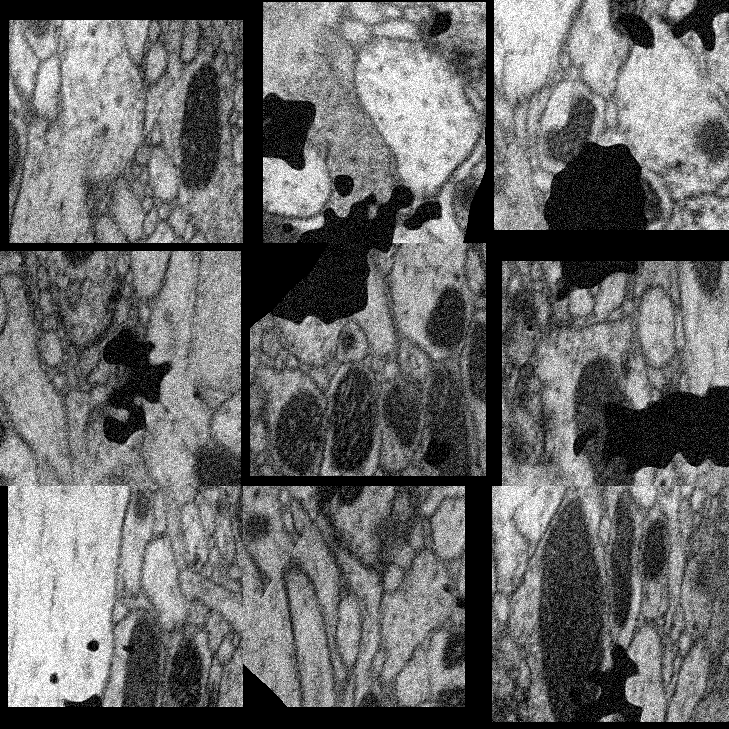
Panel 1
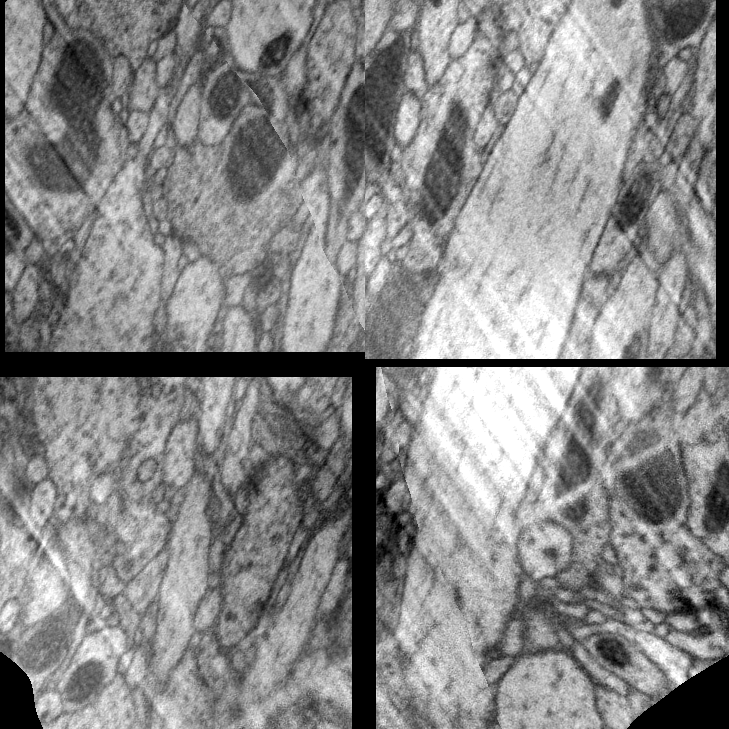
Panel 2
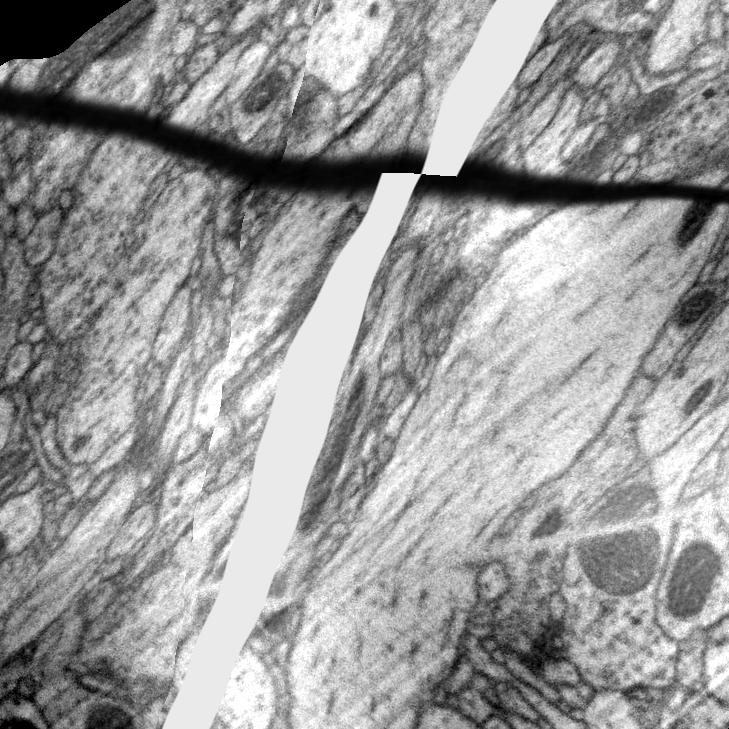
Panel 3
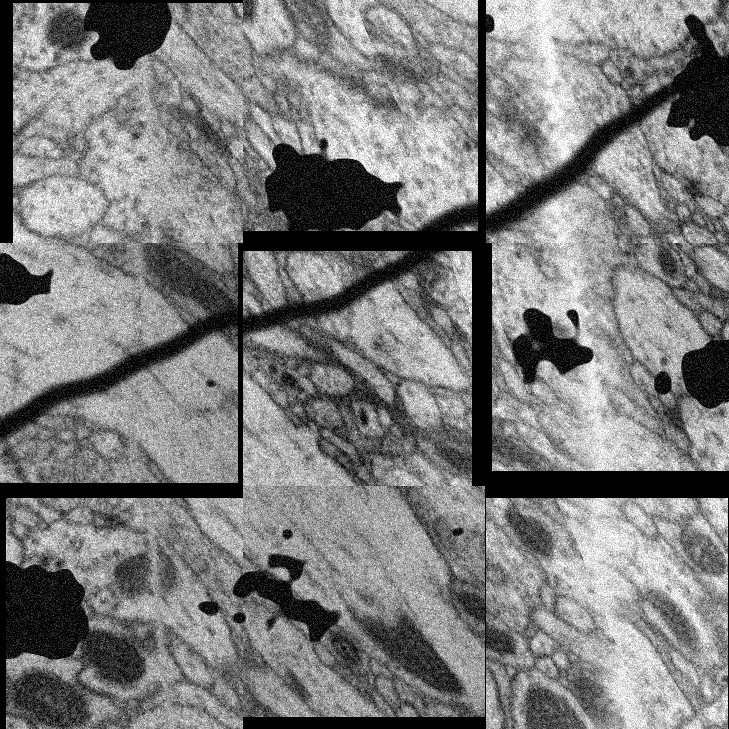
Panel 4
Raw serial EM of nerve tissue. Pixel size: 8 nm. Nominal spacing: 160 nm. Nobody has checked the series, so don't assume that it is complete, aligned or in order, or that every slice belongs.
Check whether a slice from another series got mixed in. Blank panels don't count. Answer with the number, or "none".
none

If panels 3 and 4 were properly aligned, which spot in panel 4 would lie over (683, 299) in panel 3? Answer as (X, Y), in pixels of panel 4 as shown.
(369, 662)

